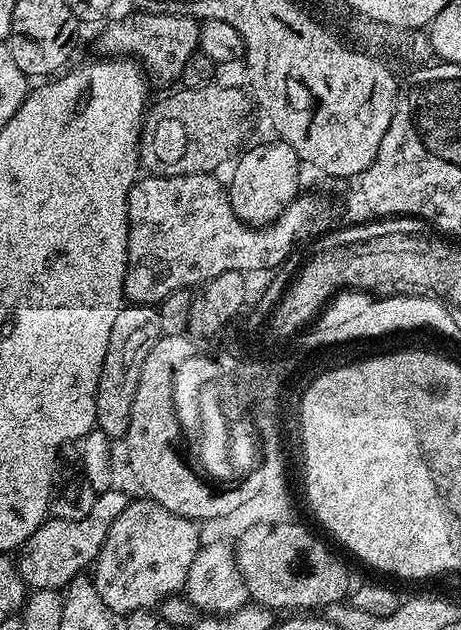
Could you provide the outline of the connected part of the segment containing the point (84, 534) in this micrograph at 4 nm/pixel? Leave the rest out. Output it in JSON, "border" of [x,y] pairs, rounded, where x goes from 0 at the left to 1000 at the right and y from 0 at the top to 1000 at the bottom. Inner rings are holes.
{"border":[[[243,771],[232,781],[213,783],[202,797],[202,810],[184,816],[174,825],[124,825],[104,822],[93,833],[76,843],[50,868],[39,871],[37,894],[50,925],[61,935],[117,933],[143,935],[154,919],[171,910],[187,910],[215,884],[219,867],[236,848],[236,835],[254,829],[262,810],[280,797],[280,787]]]}

